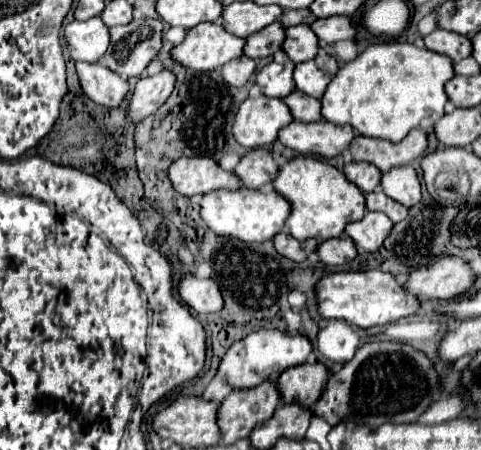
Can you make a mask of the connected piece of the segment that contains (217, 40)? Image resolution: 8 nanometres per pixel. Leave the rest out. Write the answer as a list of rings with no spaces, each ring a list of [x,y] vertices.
[[[200,23],[192,27],[186,39],[172,49],[172,57],[186,67],[210,71],[244,55],[244,39],[226,33],[218,23]]]

